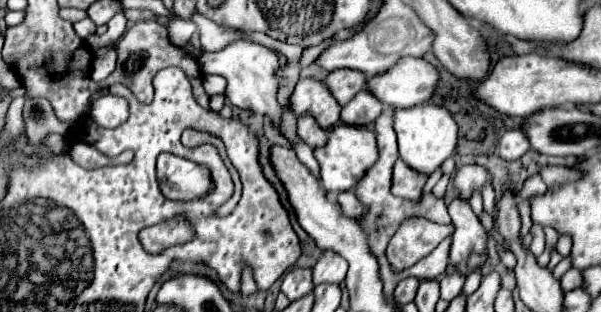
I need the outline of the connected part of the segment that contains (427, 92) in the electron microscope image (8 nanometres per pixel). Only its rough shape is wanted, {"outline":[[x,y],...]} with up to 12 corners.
{"outline":[[404,57],[368,79],[384,103],[406,109],[430,101],[440,79],[428,61]]}

